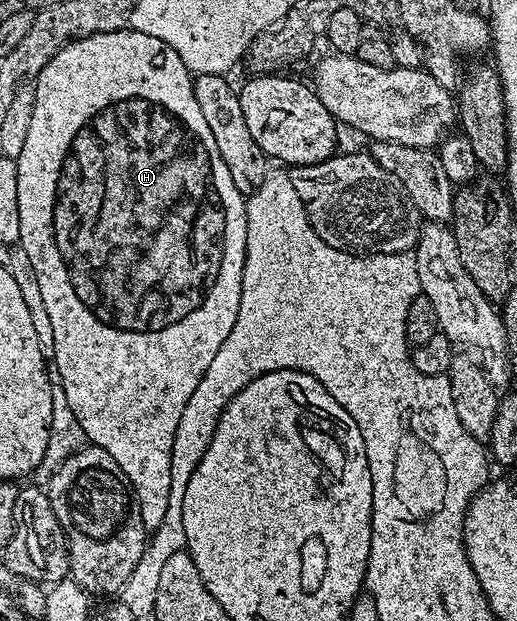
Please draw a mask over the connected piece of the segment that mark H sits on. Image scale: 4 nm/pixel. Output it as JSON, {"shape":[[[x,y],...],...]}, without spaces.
{"shape":[[[130,28],[76,38],[75,41],[67,43],[53,55],[49,64],[45,64],[39,77],[34,79],[33,85],[35,88],[33,120],[29,120],[29,136],[25,139],[25,148],[21,149],[21,154],[17,159],[17,212],[21,220],[18,245],[23,246],[25,252],[29,252],[29,260],[33,263],[33,272],[37,272],[37,285],[41,288],[41,300],[45,300],[45,309],[47,309],[49,320],[53,323],[53,352],[55,353],[53,370],[54,373],[55,370],[59,373],[56,374],[57,381],[63,385],[65,400],[69,400],[69,408],[79,426],[79,434],[82,437],[87,437],[86,441],[90,445],[99,446],[105,452],[109,452],[109,456],[113,456],[113,460],[117,460],[117,468],[121,468],[121,472],[126,476],[135,504],[141,512],[144,529],[154,532],[163,523],[165,508],[169,508],[173,436],[177,436],[177,424],[181,420],[181,412],[185,412],[185,404],[189,404],[189,396],[193,396],[197,384],[201,384],[201,376],[205,376],[205,368],[209,368],[213,356],[217,356],[217,348],[221,348],[221,344],[225,344],[229,332],[233,332],[233,324],[237,321],[237,308],[241,308],[241,280],[243,279],[245,252],[247,251],[245,195],[239,191],[237,184],[233,184],[233,176],[229,176],[229,168],[225,168],[225,160],[221,160],[221,152],[217,152],[217,144],[213,141],[213,132],[209,132],[209,123],[205,121],[201,107],[197,105],[191,71],[185,68],[181,56],[177,56],[177,52],[173,52],[173,48],[169,48],[169,44],[165,44],[165,40],[157,40],[157,36],[145,36],[145,32]]]}

